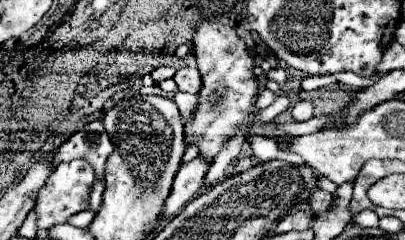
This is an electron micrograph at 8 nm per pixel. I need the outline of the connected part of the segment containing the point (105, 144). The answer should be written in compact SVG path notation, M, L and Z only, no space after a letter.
M102 121L88 123L82 131L76 131L52 157L54 167L62 161L86 159L94 167L95 181L104 179L104 165L108 155L114 151L110 137L102 125Z

